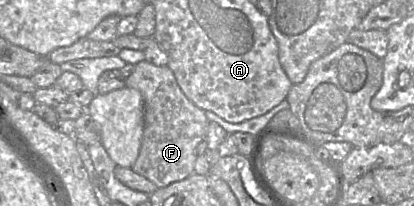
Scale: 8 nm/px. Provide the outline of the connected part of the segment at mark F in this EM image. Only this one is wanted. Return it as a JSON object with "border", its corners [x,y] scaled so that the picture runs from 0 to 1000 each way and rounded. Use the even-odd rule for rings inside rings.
{"border":[[[353,291],[333,301],[321,354],[304,379],[304,422],[324,427],[341,451],[348,544],[338,738],[316,816],[382,913],[464,850],[481,757],[476,709],[498,675],[507,592],[498,568],[498,539],[452,476],[406,316],[377,320]]]}

